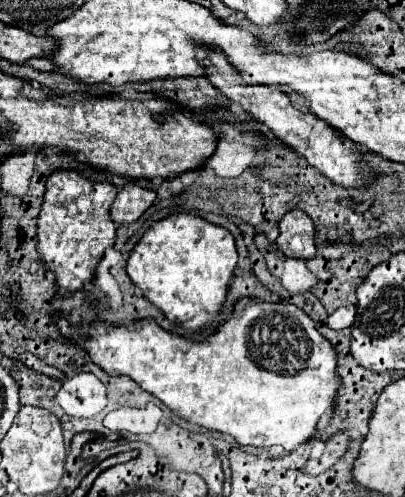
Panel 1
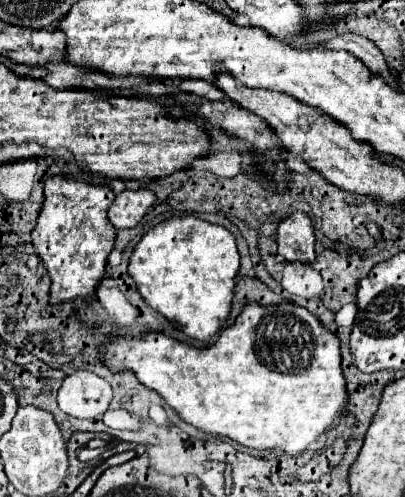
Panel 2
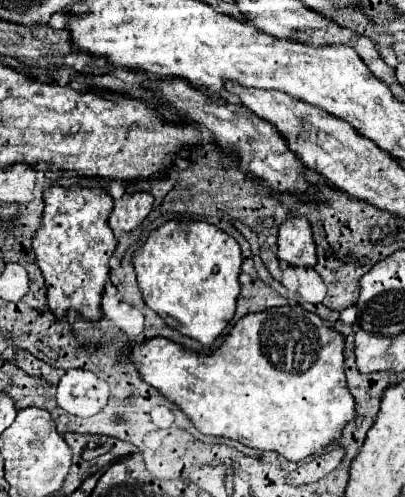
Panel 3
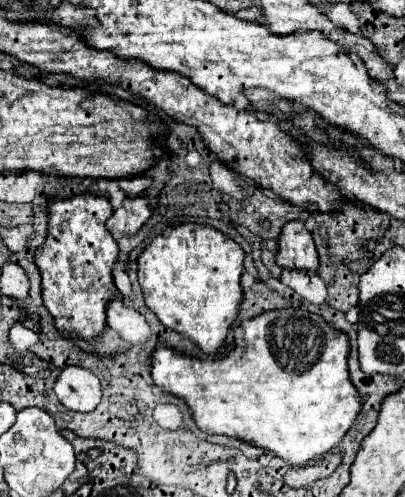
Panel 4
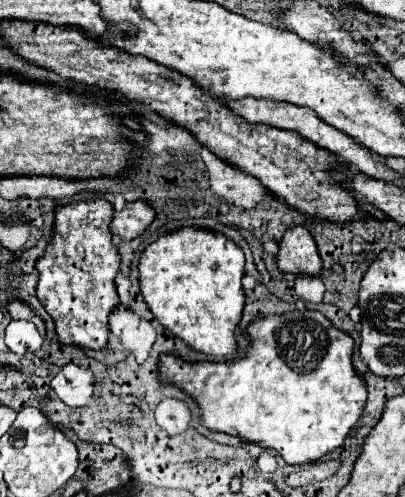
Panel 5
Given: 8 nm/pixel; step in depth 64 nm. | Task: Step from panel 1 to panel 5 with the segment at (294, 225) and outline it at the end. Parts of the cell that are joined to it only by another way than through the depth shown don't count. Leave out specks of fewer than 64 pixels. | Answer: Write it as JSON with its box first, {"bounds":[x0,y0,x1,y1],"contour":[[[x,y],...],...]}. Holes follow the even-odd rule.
{"bounds":[276,226,322,276],"contour":[[[292,226],[284,232],[276,262],[284,274],[318,276],[322,270],[322,260],[318,256],[316,242],[304,226]]]}

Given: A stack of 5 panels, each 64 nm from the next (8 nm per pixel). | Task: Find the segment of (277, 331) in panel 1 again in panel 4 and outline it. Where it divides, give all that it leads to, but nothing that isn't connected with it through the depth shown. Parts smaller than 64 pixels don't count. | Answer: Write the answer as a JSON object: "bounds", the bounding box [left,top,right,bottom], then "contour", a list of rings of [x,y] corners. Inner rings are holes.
{"bounds":[150,310,360,464],"contour":[[[270,310],[270,312],[264,312],[256,318],[250,318],[250,320],[244,320],[236,326],[234,330],[234,348],[230,352],[226,352],[224,356],[216,358],[216,360],[198,360],[198,358],[190,358],[186,354],[180,354],[178,350],[166,346],[164,342],[158,342],[156,344],[156,350],[152,352],[150,356],[150,374],[152,374],[152,380],[156,386],[160,386],[164,392],[176,396],[176,398],[182,398],[186,402],[186,406],[190,408],[192,412],[192,418],[196,422],[196,426],[206,432],[206,434],[224,434],[224,436],[230,436],[230,438],[238,438],[242,442],[248,442],[248,444],[254,444],[258,448],[264,448],[268,452],[274,452],[276,456],[280,456],[282,460],[286,460],[288,464],[304,464],[308,460],[314,460],[314,458],[320,458],[322,454],[326,454],[330,448],[334,448],[342,436],[348,432],[348,428],[354,424],[358,412],[360,412],[360,396],[354,388],[354,384],[348,380],[348,348],[350,348],[350,342],[348,342],[348,336],[336,328],[332,328],[322,316],[318,314],[312,314],[308,310]]]}

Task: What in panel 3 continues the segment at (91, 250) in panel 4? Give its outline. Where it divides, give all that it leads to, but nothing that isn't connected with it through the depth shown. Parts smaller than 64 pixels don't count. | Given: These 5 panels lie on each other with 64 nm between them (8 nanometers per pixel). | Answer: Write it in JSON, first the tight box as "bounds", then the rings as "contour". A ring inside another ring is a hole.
{"bounds":[32,184,116,320],"contour":[[[52,184],[44,190],[42,226],[34,234],[32,250],[48,286],[48,306],[56,316],[74,310],[88,320],[100,320],[100,296],[108,284],[108,260],[114,254],[116,238],[108,226],[108,214],[114,206],[106,188],[64,188]]]}

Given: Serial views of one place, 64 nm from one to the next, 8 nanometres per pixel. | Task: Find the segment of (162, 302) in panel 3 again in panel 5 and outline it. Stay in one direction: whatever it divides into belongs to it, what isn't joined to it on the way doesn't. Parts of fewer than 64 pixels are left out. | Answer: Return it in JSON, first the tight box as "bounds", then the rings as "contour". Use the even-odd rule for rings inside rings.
{"bounds":[138,226,244,356],"contour":[[[184,226],[152,242],[142,252],[138,268],[142,296],[150,312],[158,318],[158,322],[164,328],[168,328],[174,336],[182,338],[188,346],[208,356],[228,356],[236,350],[234,330],[242,318],[244,308],[244,290],[240,284],[244,276],[244,252],[230,238],[206,228]]]}

